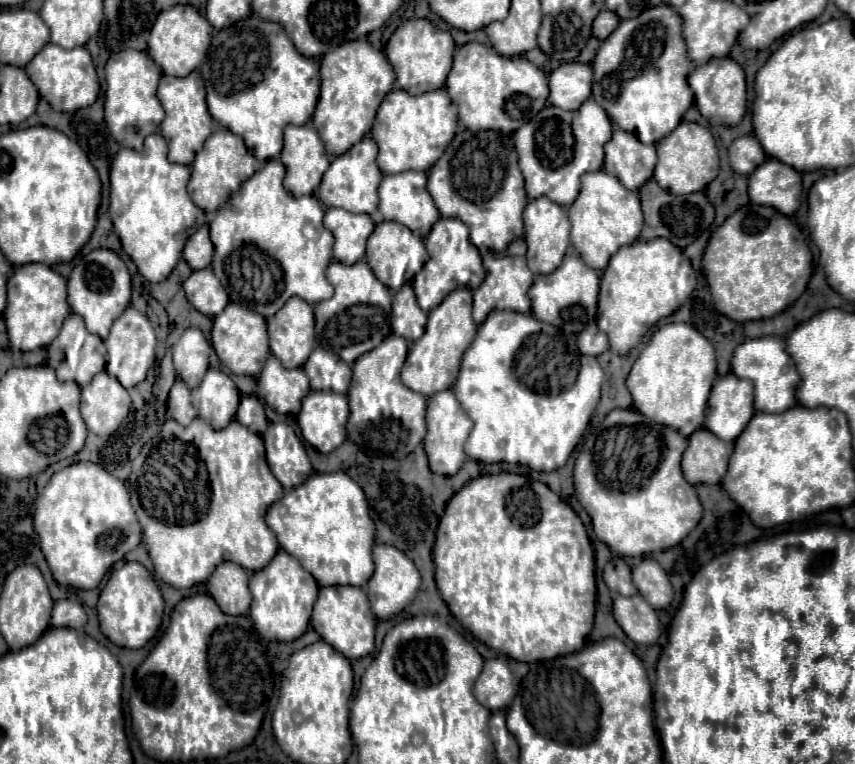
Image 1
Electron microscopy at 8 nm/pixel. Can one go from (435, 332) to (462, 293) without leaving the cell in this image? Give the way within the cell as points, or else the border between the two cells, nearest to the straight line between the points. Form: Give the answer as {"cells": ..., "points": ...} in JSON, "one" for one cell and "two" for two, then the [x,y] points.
{"cells":"one","points":[[432,324]]}

